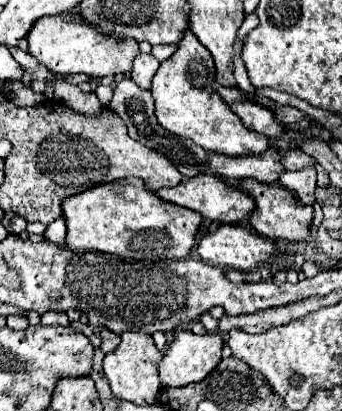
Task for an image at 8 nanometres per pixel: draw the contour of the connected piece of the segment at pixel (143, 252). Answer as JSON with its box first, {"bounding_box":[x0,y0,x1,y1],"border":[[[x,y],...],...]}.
{"bounding_box":[62,179,202,259],"border":[[[118,179],[106,185],[92,187],[84,193],[72,195],[62,201],[64,221],[68,227],[66,245],[72,251],[100,251],[128,259],[184,259],[196,243],[196,231],[202,217],[186,207],[162,201],[156,193],[150,193],[140,179]]]}

